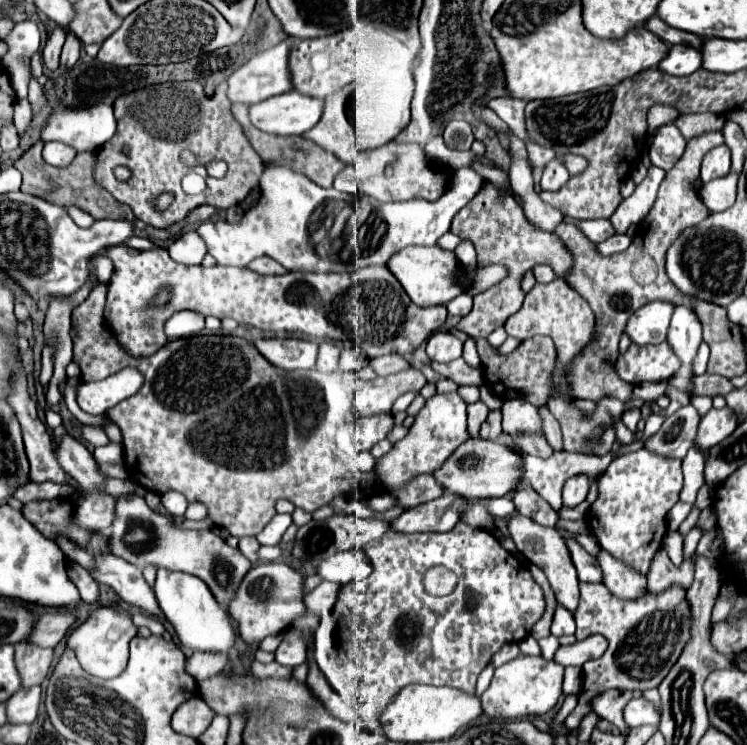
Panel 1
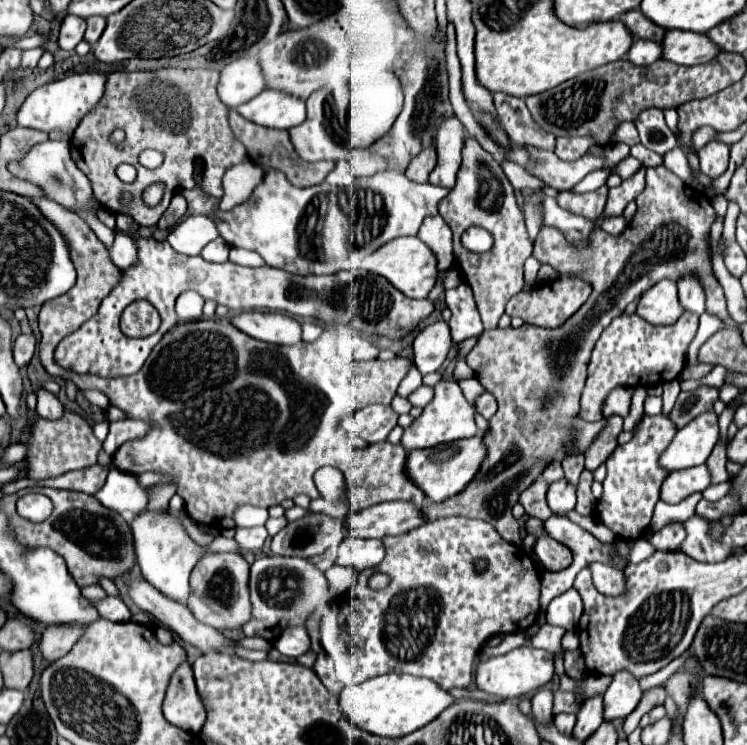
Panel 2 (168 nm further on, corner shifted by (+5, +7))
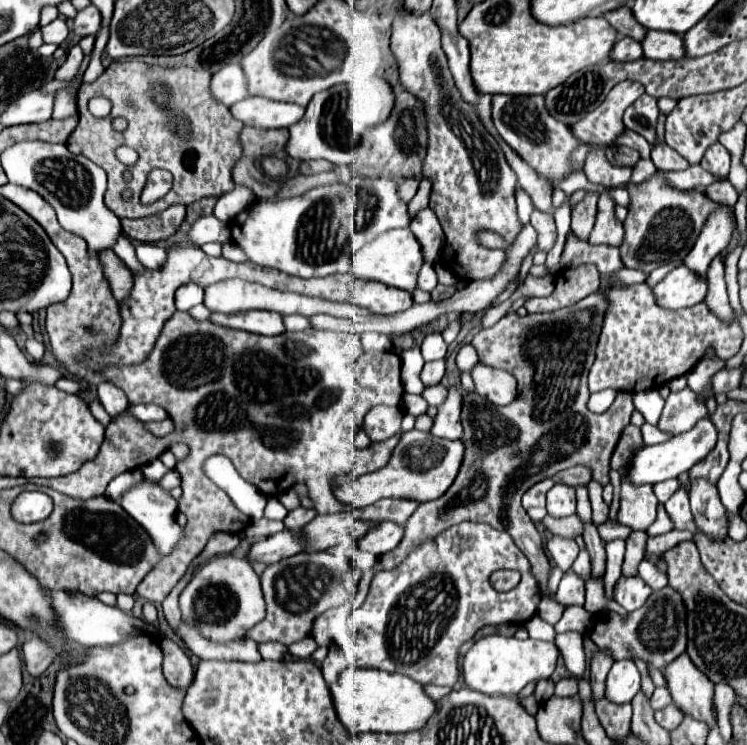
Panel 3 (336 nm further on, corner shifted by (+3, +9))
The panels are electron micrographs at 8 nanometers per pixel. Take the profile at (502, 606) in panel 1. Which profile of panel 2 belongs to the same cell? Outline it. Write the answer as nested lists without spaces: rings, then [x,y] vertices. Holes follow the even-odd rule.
[[[445,517],[445,519],[437,519],[437,521],[429,521],[409,533],[403,533],[403,535],[395,535],[395,537],[385,537],[383,539],[385,543],[385,559],[363,571],[361,573],[361,583],[357,581],[357,585],[353,587],[353,593],[349,597],[349,601],[345,601],[341,605],[341,611],[345,615],[345,621],[339,623],[337,627],[326,626],[324,627],[324,633],[322,635],[321,644],[327,652],[327,656],[333,661],[333,669],[335,669],[335,675],[337,679],[341,679],[345,685],[357,685],[357,683],[363,683],[365,679],[371,679],[371,677],[377,677],[377,675],[385,675],[385,673],[409,673],[409,675],[415,675],[415,677],[425,677],[425,679],[431,679],[435,681],[439,687],[443,689],[451,689],[451,687],[467,687],[473,679],[473,661],[475,661],[475,655],[481,651],[481,647],[487,643],[489,637],[495,637],[495,635],[507,635],[507,633],[519,633],[519,631],[527,631],[535,619],[537,619],[537,613],[539,613],[539,571],[535,567],[535,563],[531,561],[531,557],[527,557],[521,547],[513,545],[513,543],[507,543],[489,523],[481,521],[481,519],[467,519],[467,517]],[[475,559],[487,559],[489,561],[489,567],[485,573],[477,573],[473,569],[473,561]],[[373,573],[387,573],[391,577],[391,583],[385,587],[385,589],[379,589],[379,591],[373,591],[369,587],[369,577]]]

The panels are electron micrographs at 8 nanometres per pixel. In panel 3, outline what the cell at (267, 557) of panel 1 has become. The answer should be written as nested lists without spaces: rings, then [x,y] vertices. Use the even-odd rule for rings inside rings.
[[[145,481],[145,483],[137,485],[135,489],[127,491],[121,497],[121,507],[147,531],[147,535],[151,537],[161,559],[169,557],[175,551],[177,543],[183,539],[183,527],[177,521],[177,513],[179,513],[177,501],[167,491],[163,491],[159,485],[155,485],[153,481]]]

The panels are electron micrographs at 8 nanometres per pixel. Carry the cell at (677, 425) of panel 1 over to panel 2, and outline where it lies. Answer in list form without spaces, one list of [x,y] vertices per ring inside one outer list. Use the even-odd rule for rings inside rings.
[[[701,385],[695,391],[689,393],[679,393],[677,403],[671,411],[671,419],[677,423],[677,427],[685,427],[689,421],[693,421],[697,415],[711,411],[713,403],[719,399],[719,389]]]

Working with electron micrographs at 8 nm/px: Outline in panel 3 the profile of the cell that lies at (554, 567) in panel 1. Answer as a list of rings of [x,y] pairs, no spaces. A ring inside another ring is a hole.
[[[553,535],[547,541],[547,553],[549,553],[549,559],[551,559],[553,565],[557,565],[559,569],[567,571],[567,569],[571,569],[575,557],[579,555],[579,547],[577,547],[575,541],[571,541],[567,537]]]

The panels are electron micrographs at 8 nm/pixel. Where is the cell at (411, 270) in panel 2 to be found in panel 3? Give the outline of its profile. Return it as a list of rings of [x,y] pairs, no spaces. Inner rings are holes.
[[[411,229],[387,231],[353,253],[353,275],[357,275],[359,279],[381,281],[385,285],[405,289],[409,293],[417,289],[417,275],[421,265],[423,265],[423,251]]]

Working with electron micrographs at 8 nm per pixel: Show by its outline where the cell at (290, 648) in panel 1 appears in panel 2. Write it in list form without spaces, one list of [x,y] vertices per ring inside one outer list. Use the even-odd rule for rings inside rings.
[[[289,627],[277,641],[275,641],[275,649],[291,659],[297,659],[299,655],[309,651],[309,635],[305,631],[305,627]]]

